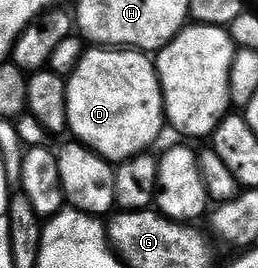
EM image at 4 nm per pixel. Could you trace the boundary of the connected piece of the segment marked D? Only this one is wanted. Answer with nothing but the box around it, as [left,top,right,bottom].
[67,48,166,164]

